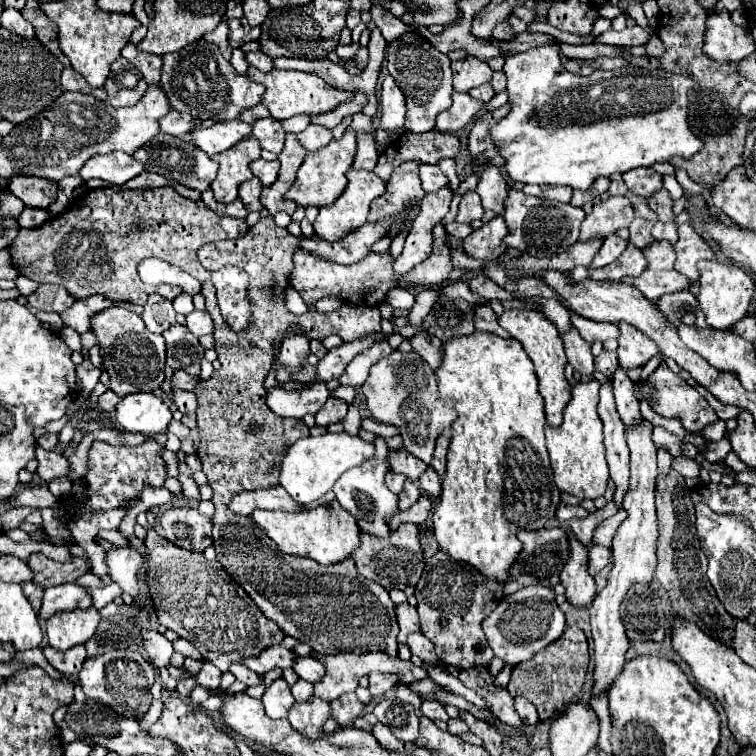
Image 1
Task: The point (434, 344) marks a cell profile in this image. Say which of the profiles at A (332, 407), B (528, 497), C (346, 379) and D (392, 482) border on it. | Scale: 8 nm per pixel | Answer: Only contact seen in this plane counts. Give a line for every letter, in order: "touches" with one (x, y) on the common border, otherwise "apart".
A: apart
B: touches (442, 356)
C: apart
D: apart

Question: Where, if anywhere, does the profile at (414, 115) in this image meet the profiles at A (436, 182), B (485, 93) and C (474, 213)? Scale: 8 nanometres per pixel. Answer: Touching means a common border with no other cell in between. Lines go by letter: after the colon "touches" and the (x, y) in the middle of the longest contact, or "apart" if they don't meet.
A: apart
B: apart
C: apart

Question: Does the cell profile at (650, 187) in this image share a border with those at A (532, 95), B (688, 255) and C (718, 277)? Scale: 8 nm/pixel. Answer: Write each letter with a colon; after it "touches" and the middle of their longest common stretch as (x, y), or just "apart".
A: touches (635, 168)
B: apart
C: apart

